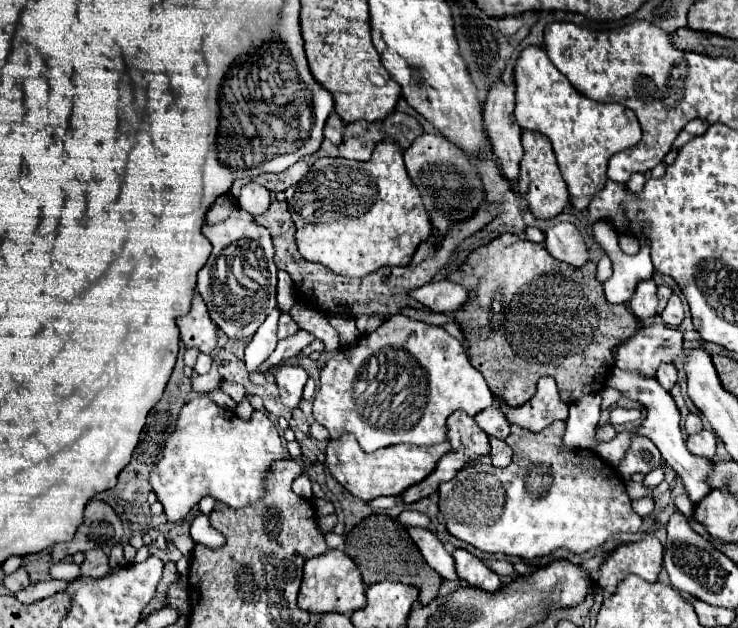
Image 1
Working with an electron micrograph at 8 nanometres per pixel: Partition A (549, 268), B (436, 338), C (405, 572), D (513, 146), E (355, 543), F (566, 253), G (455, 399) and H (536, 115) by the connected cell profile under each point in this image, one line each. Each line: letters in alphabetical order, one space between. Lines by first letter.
A
B G
C E
D
F
H

